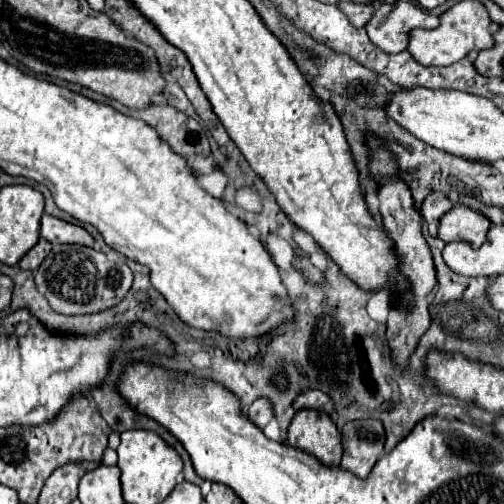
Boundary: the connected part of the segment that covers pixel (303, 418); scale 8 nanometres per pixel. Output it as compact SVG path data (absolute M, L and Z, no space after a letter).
M300 409L294 415L294 419L288 427L288 443L296 449L302 449L302 451L314 455L320 463L324 463L328 467L338 467L338 463L342 459L342 439L340 439L340 433L338 433L334 421L326 413L320 413L314 409Z

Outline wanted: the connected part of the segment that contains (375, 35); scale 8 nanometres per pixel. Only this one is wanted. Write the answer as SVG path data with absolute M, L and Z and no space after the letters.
M396 1L394 5L380 5L364 29L374 47L384 53L400 53L408 45L408 33L416 27L434 29L438 17L410 1Z

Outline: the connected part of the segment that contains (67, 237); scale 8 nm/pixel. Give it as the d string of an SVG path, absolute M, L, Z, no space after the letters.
M46 213L42 215L40 235L50 243L78 243L78 245L88 245L88 247L94 243L92 235L84 227L56 219Z

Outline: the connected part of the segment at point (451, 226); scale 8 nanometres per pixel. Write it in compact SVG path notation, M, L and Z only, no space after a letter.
M458 205L456 209L448 211L440 219L438 237L444 243L466 241L472 247L480 247L486 241L488 229L490 229L490 221L484 215L472 211L472 209L464 207L464 205Z

